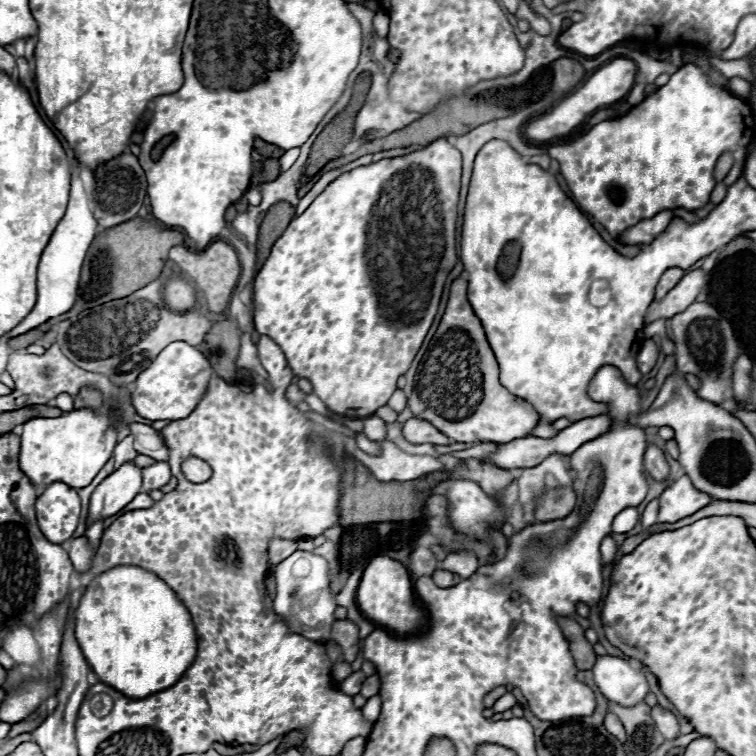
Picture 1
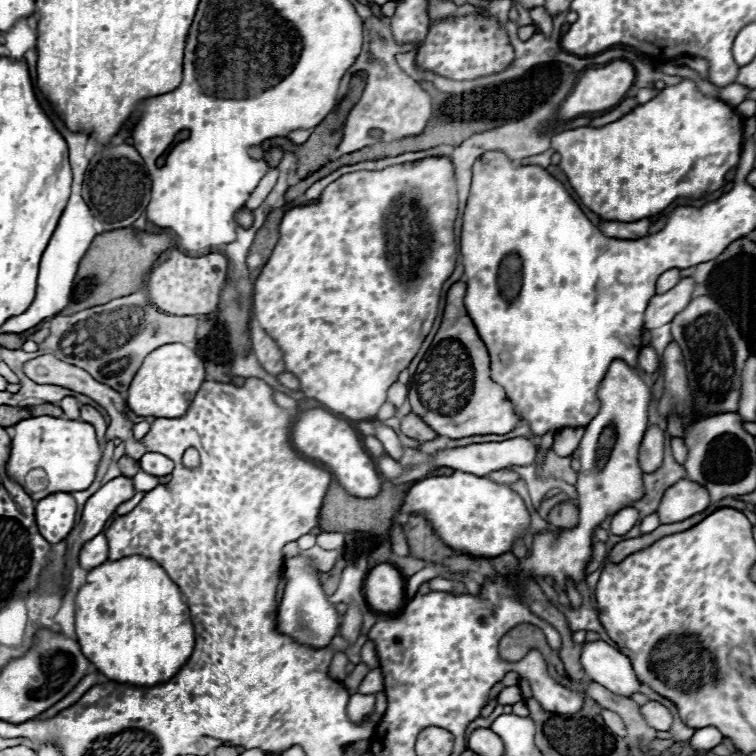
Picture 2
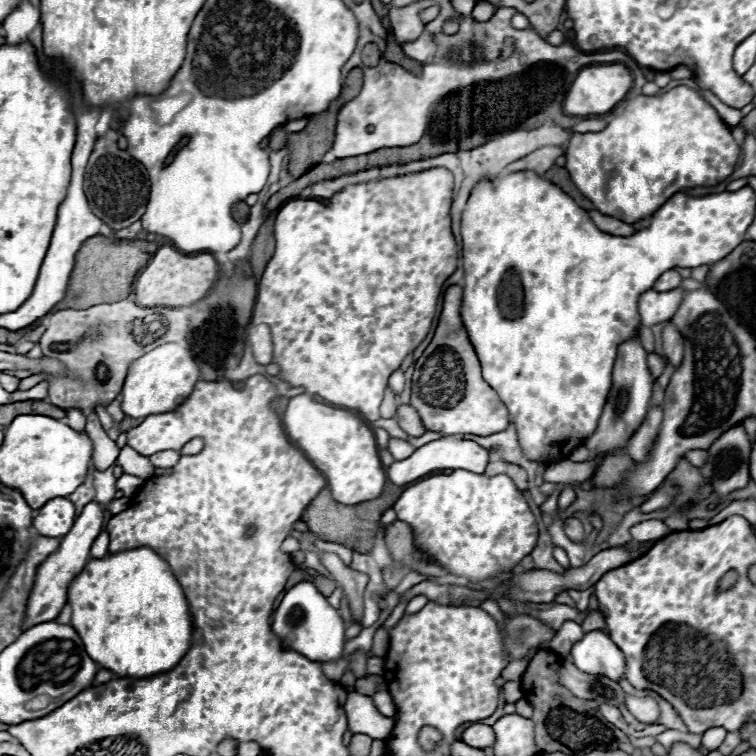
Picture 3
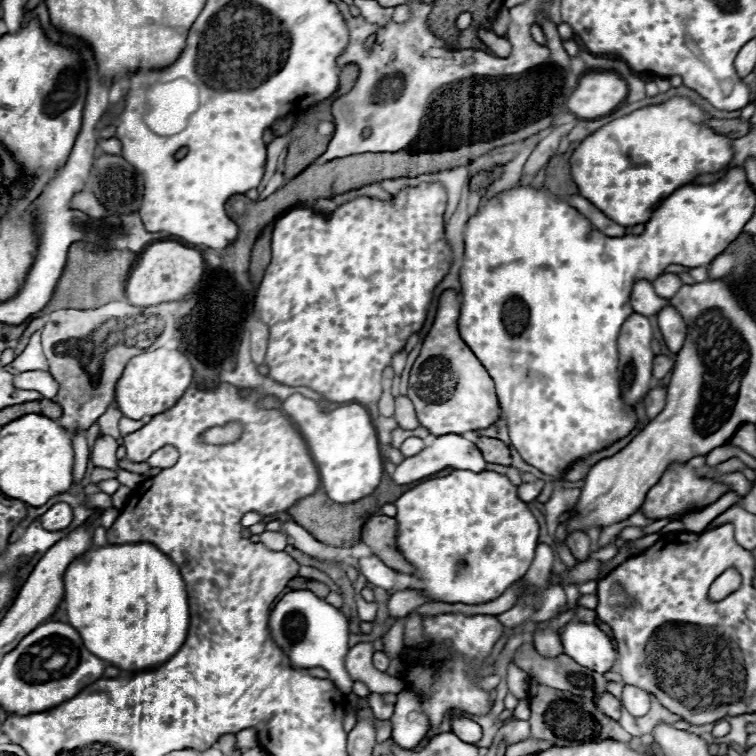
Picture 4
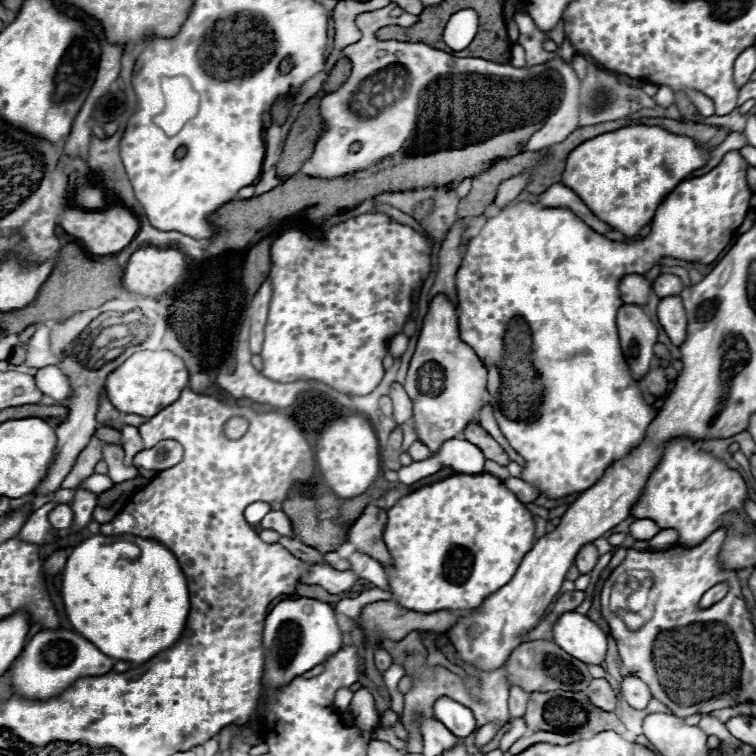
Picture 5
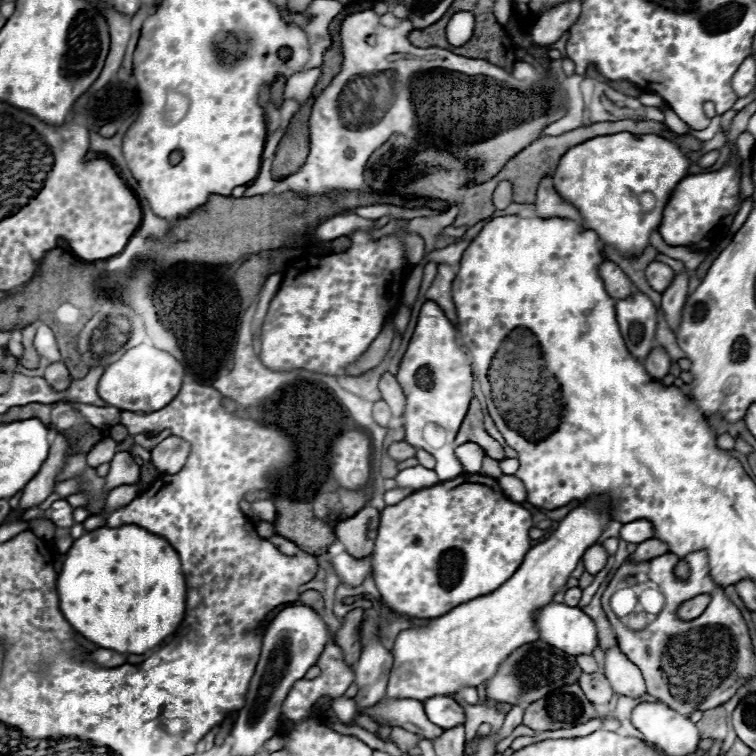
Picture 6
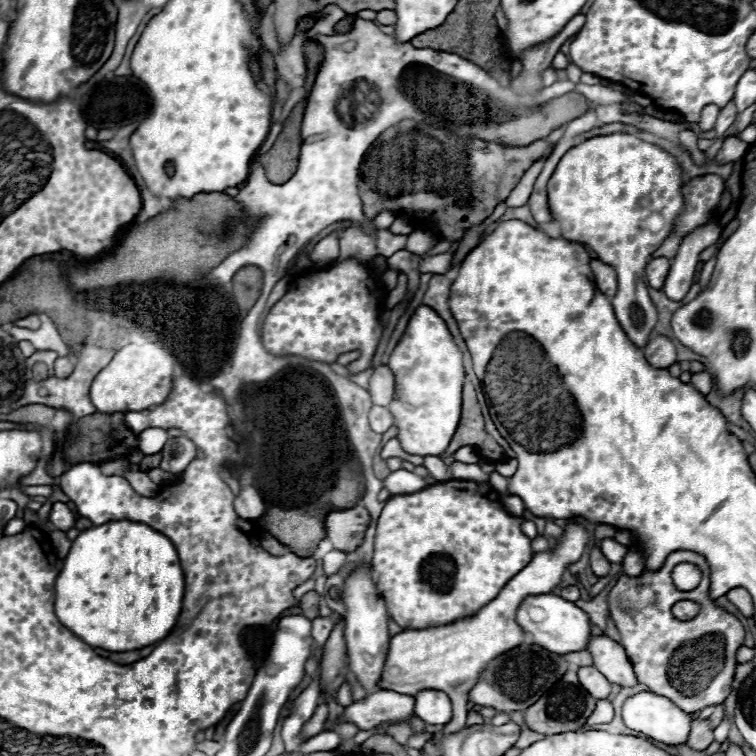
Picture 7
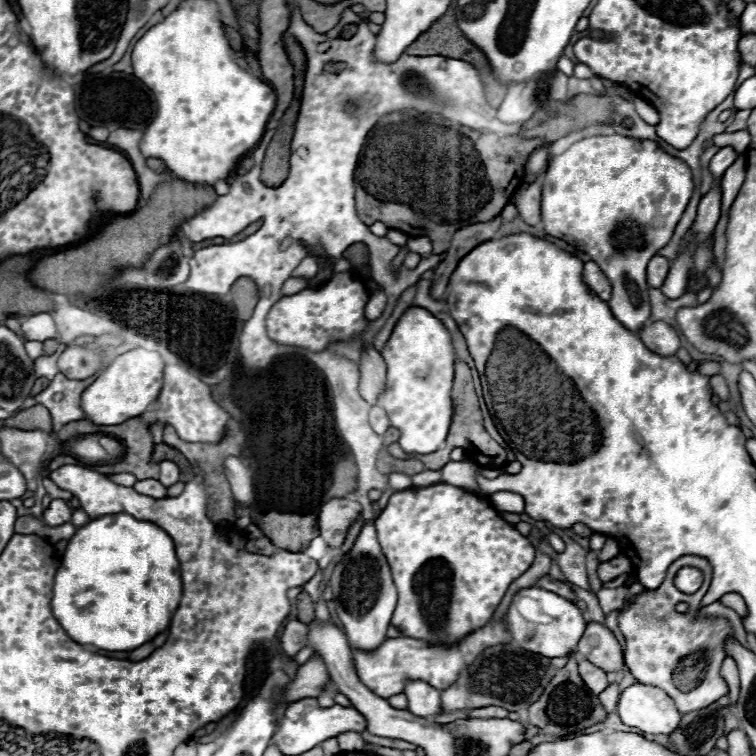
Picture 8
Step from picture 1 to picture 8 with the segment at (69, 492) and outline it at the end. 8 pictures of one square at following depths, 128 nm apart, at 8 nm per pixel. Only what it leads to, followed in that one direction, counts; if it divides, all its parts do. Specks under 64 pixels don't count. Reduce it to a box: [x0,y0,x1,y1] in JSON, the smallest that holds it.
[44,500,72,526]

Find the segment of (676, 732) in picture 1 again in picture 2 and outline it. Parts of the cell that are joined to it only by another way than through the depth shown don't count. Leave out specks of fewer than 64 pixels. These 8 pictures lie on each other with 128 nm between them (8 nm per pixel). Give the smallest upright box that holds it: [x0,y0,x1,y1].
[640,702,672,732]

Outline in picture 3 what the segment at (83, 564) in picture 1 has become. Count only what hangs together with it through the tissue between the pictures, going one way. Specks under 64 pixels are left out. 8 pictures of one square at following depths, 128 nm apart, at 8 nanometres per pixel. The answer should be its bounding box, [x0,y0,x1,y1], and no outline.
[90,532,108,558]

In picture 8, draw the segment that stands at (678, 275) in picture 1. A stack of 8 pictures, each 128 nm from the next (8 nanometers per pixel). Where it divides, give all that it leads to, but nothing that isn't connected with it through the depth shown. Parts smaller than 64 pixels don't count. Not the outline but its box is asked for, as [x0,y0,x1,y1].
[648,256,670,288]

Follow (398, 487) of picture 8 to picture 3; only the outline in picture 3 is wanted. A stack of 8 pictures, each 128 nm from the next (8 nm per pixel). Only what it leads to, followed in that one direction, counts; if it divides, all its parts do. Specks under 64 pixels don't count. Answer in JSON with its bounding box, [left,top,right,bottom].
[386,438,490,486]

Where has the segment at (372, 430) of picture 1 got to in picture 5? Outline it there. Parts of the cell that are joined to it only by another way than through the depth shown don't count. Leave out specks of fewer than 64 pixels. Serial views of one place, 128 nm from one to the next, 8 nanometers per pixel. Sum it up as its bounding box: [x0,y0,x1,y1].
[408,440,432,460]

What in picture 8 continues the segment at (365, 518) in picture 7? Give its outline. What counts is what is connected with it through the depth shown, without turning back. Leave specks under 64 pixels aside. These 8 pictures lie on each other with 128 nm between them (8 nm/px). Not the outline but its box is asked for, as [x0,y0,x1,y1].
[318,498,362,548]

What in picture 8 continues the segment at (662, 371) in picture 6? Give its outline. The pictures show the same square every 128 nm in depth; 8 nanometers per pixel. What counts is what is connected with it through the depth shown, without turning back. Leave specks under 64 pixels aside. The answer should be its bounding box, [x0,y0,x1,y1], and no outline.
[640,322,680,356]

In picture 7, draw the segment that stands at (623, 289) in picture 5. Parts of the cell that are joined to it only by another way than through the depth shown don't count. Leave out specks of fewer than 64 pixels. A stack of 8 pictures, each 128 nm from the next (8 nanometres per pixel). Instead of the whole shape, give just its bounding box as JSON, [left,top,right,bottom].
[592,260,618,296]

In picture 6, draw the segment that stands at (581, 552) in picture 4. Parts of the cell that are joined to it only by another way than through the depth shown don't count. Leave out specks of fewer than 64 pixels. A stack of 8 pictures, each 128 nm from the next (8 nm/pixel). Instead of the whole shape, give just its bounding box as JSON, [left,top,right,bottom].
[582,544,608,574]

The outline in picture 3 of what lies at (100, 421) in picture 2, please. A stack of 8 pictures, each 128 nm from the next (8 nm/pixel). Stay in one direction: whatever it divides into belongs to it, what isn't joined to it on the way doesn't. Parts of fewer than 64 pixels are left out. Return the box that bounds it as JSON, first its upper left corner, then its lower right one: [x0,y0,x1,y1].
[86,412,120,470]

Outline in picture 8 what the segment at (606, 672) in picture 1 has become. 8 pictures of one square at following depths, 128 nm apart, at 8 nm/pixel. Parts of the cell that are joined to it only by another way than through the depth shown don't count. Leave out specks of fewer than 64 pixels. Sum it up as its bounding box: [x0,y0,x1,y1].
[506,586,586,658]

